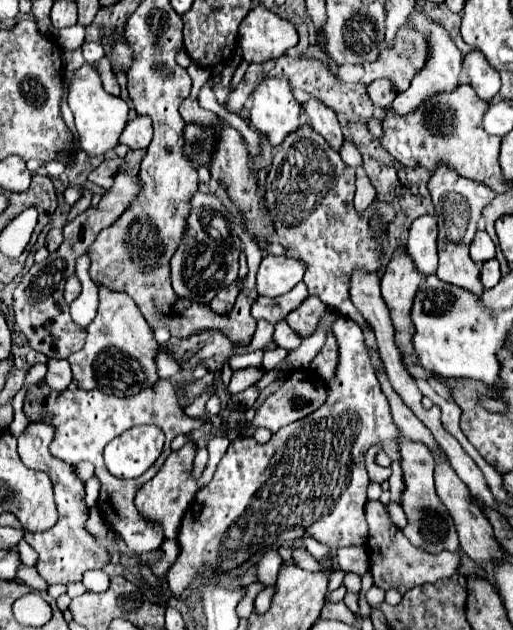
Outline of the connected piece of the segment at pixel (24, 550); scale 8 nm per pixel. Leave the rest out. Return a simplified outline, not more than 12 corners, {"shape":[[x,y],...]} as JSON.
{"shape":[[22,539],[18,543],[22,561],[28,567],[34,567],[38,561],[38,555],[34,553],[32,547]]}

